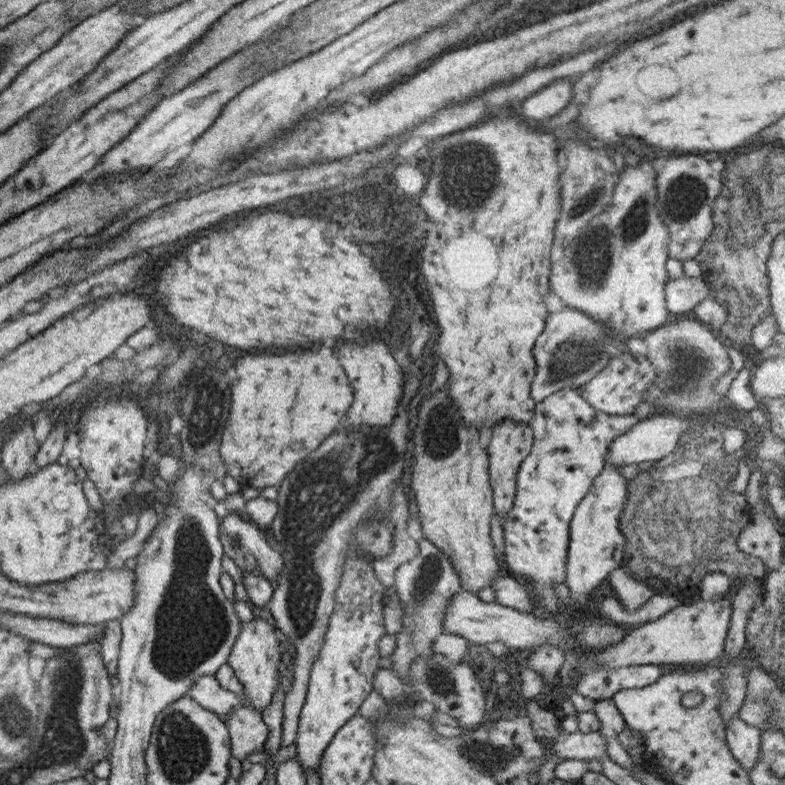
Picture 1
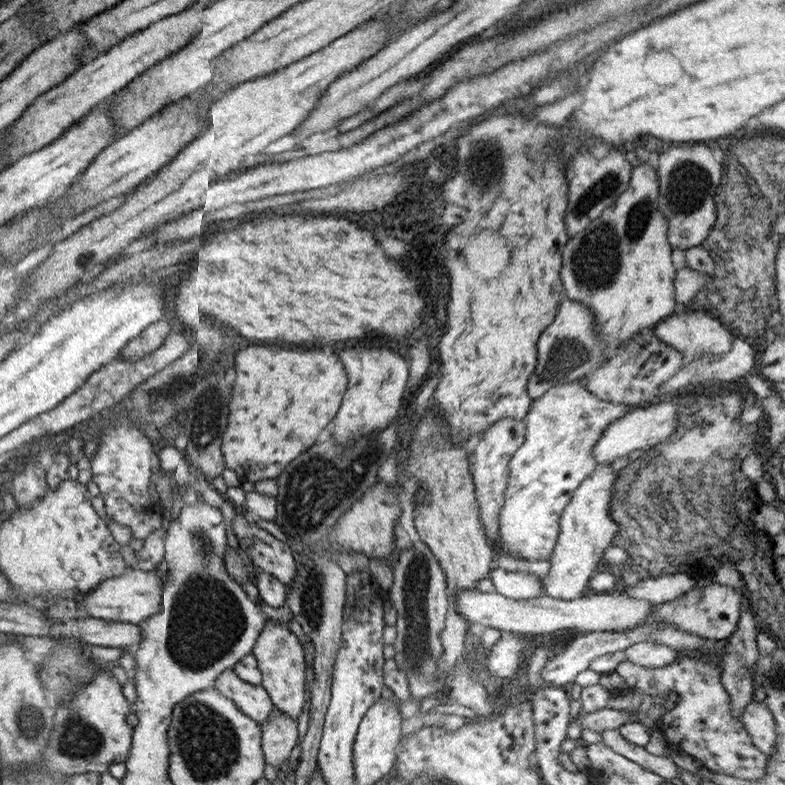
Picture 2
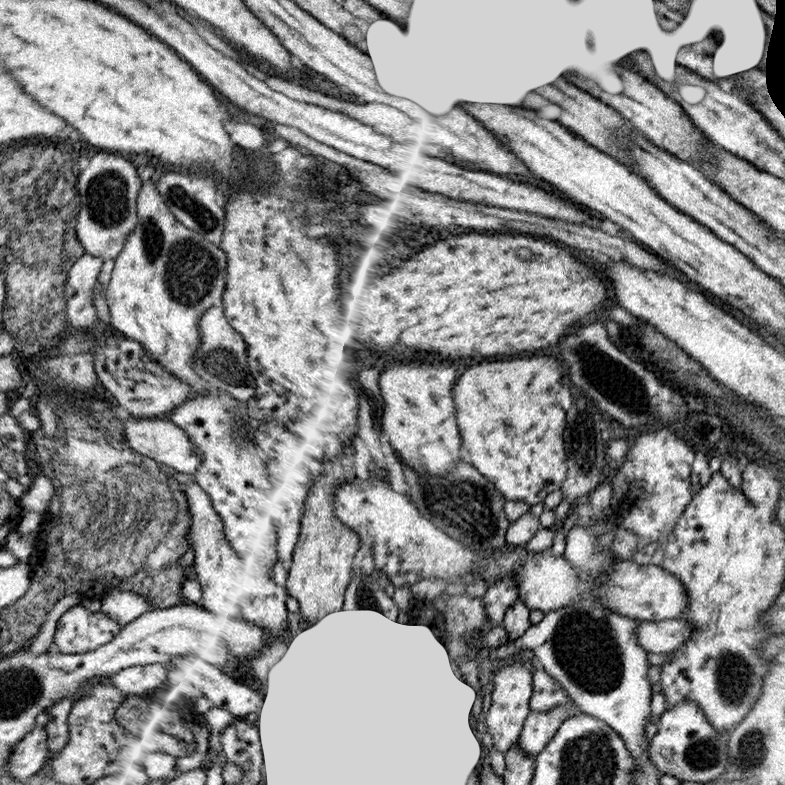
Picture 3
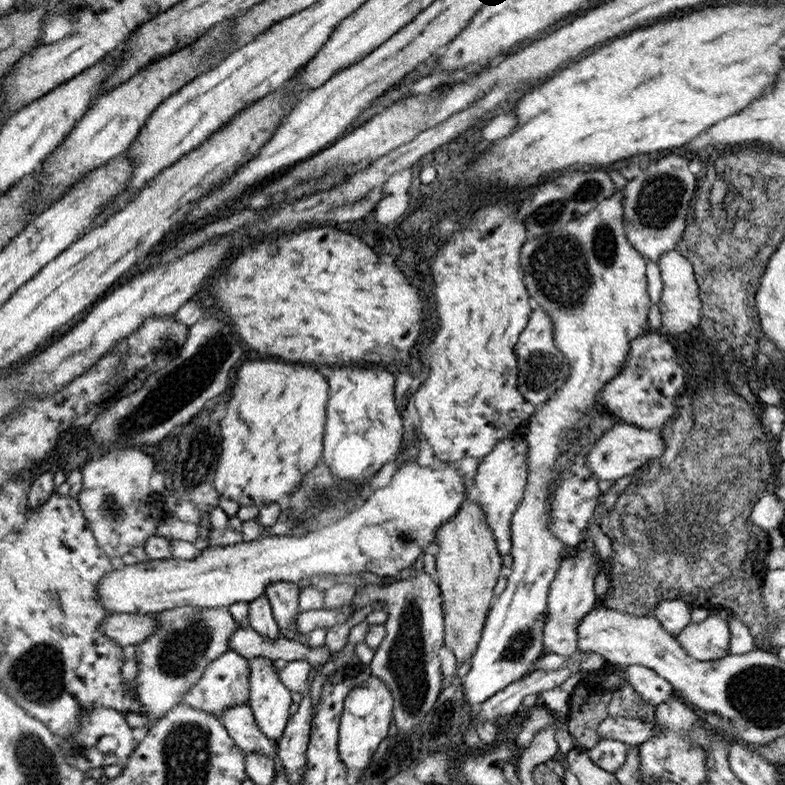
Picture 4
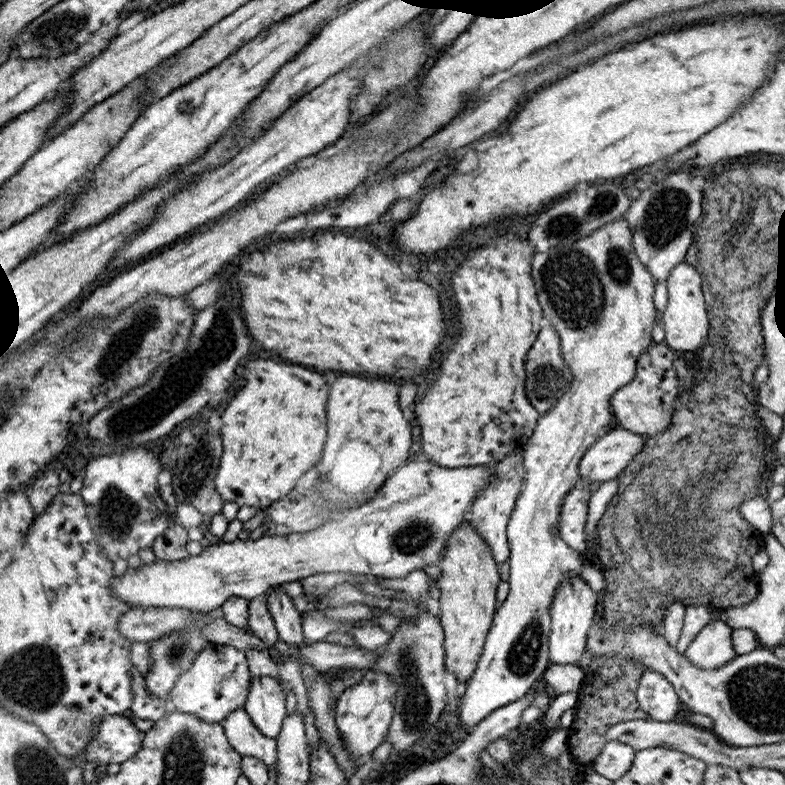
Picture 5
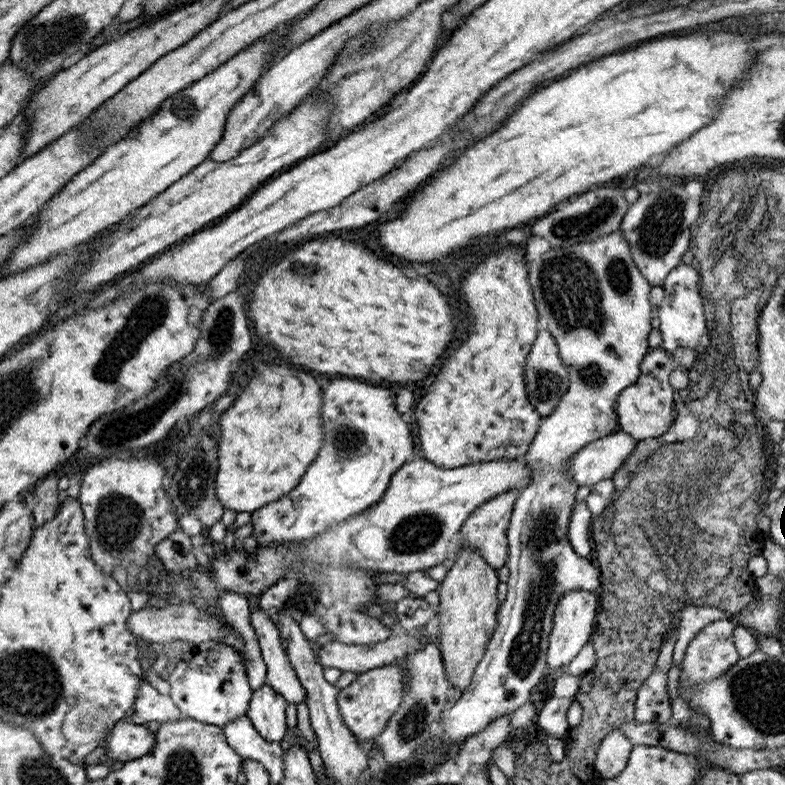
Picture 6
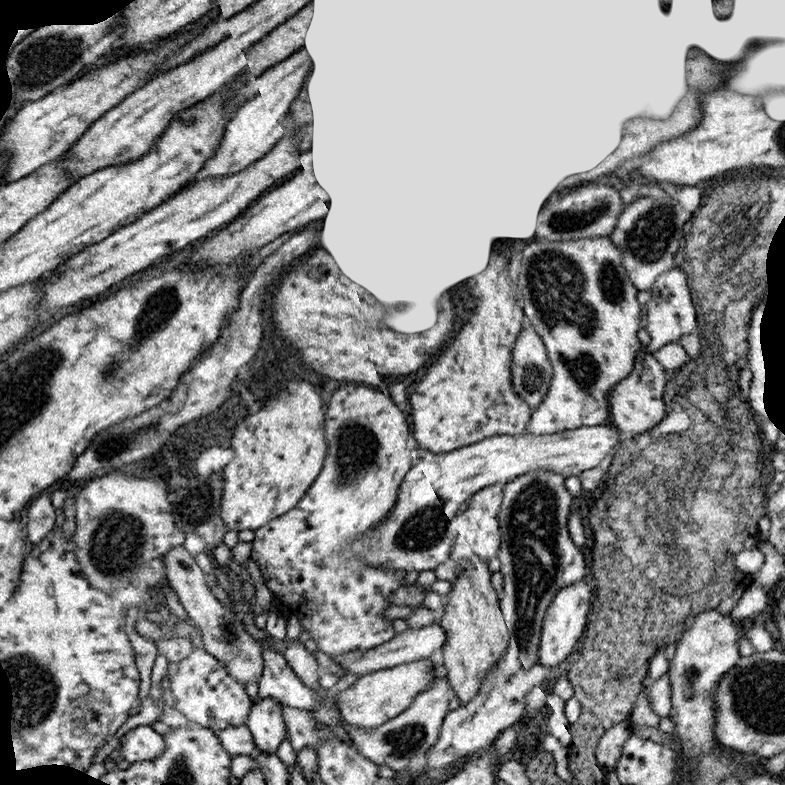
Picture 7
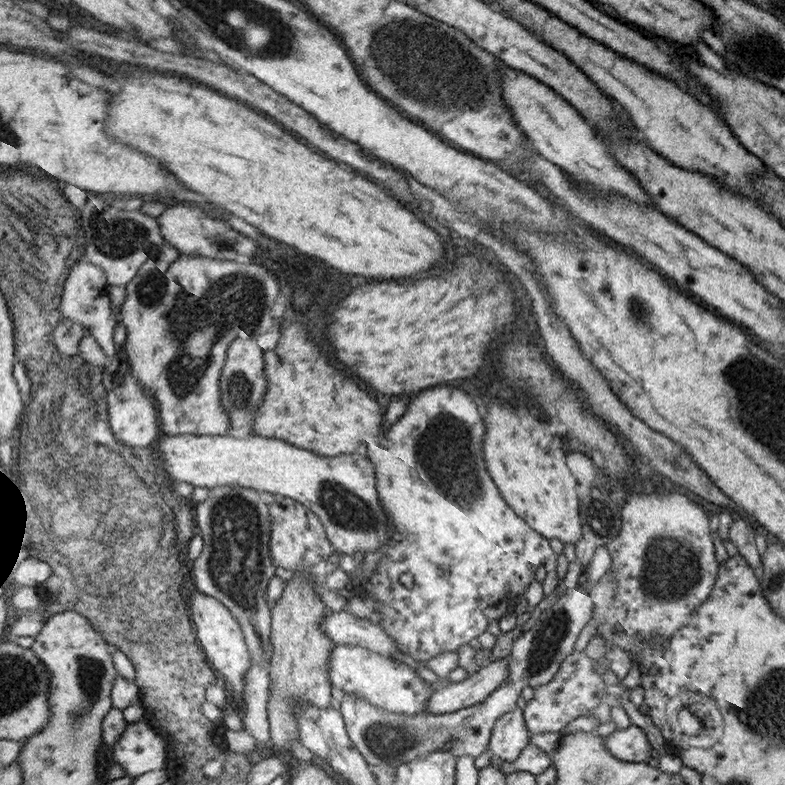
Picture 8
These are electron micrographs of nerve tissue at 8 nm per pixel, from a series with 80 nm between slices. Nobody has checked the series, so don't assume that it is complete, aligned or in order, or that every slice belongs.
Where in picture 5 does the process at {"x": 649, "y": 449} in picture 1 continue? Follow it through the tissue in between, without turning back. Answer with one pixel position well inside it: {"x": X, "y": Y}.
{"x": 606, "y": 459}

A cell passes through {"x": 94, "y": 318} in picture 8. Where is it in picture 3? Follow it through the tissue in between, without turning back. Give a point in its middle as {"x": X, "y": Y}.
{"x": 84, "y": 274}

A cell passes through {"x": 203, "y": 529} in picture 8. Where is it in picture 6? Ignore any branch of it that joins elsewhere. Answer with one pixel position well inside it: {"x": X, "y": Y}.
{"x": 596, "y": 304}

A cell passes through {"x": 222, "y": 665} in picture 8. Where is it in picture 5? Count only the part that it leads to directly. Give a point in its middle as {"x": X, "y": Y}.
{"x": 573, "y": 611}

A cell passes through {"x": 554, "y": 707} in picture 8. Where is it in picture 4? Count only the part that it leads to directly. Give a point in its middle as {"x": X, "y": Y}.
{"x": 225, "y": 682}

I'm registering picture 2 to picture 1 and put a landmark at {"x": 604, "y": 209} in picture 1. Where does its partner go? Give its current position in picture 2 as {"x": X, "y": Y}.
{"x": 616, "y": 196}

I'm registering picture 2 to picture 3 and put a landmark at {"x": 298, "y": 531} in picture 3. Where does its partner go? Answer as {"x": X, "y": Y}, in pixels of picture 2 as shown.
{"x": 479, "y": 520}

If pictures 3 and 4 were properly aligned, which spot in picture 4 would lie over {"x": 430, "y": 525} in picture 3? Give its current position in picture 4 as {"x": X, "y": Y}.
{"x": 356, "y": 517}

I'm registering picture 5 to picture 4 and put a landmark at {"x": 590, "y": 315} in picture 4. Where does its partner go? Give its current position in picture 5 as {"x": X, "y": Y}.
{"x": 602, "y": 326}

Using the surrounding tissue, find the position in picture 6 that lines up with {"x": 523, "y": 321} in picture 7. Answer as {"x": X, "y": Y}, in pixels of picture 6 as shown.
{"x": 535, "y": 332}

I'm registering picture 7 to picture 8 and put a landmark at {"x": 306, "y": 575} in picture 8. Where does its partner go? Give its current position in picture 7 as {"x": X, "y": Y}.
{"x": 472, "y": 586}

